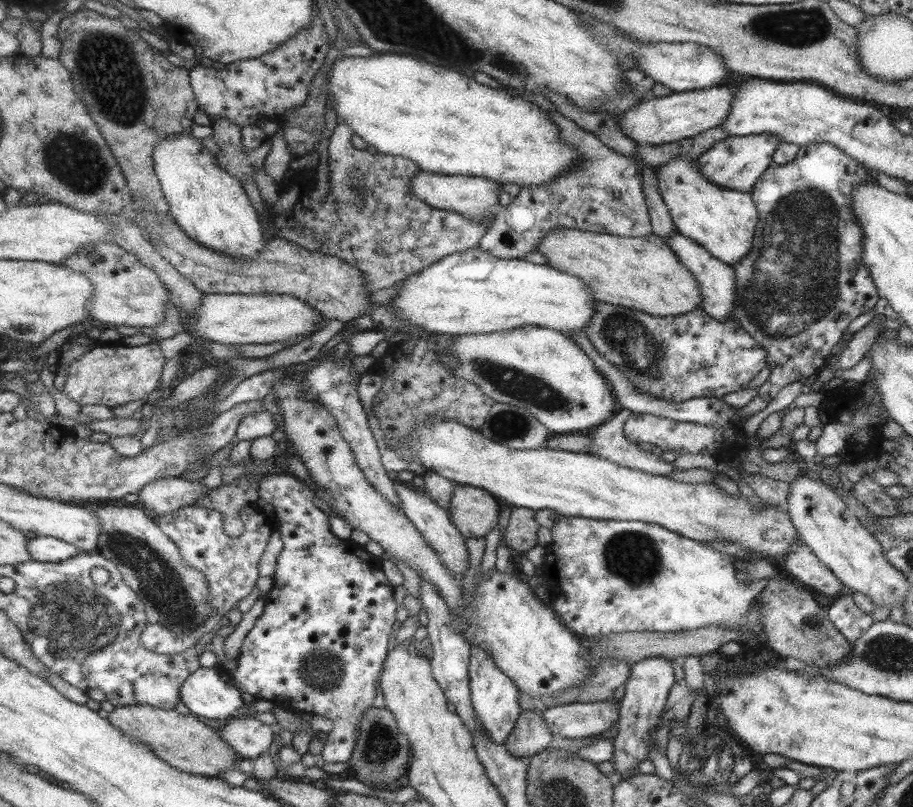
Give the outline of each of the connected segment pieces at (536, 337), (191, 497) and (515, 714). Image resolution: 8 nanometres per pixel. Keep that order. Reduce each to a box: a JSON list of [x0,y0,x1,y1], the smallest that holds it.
[[451,326,613,434],[139,478,216,518],[470,646,523,745]]

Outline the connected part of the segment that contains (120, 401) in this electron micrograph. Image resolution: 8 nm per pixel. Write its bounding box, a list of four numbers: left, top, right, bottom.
[62,342,168,409]

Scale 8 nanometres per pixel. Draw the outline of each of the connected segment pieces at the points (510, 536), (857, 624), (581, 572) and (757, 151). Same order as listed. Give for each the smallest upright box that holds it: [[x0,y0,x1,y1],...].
[[505,507,539,555],[826,595,872,642],[541,516,769,638],[697,133,782,193]]

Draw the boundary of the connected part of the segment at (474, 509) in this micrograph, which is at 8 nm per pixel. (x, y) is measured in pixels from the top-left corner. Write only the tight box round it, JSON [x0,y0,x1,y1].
[448,485,501,539]

